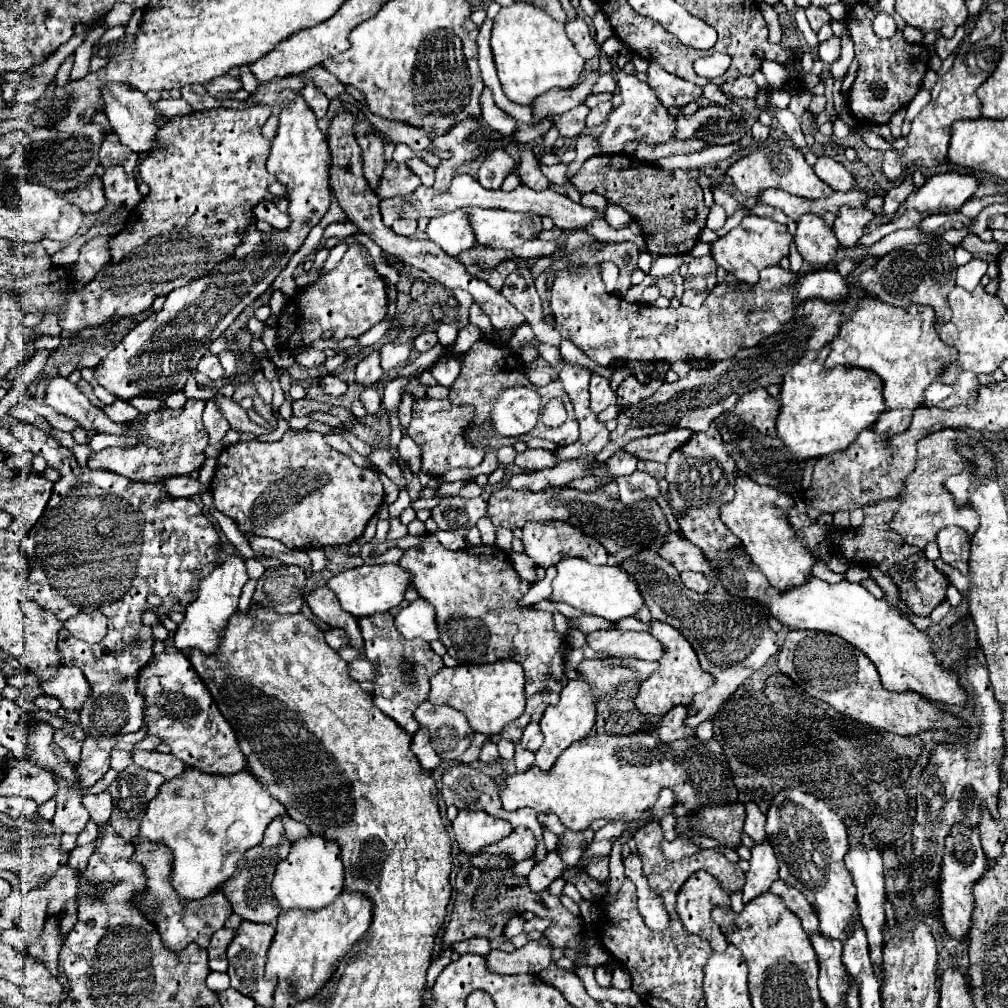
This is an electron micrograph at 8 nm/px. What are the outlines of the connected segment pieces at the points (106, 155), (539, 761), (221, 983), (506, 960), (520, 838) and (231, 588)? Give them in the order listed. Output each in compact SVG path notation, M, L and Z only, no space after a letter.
M114 133L106 135L104 145L100 147L100 165L104 169L112 167L112 165L120 165L127 174L134 174L139 163L140 155L138 153L132 153L126 145L122 145Z
M582 679L568 681L568 685L560 693L560 703L548 707L544 717L540 719L540 729L542 729L542 735L544 735L544 743L536 753L536 763L534 765L538 769L542 769L544 773L548 773L564 749L568 749L572 743L584 739L590 733L590 729L594 725L594 719L596 719L596 705L592 703L592 697L588 697L588 685Z
M210 973L208 979L206 979L206 985L210 989L228 989L230 987L230 977L228 973Z
M542 937L540 941L528 941L522 949L516 949L514 953L492 949L486 955L486 963L490 971L496 971L500 975L538 975L552 963L552 943L546 937Z
M516 827L508 837L504 837L502 841L498 841L494 845L480 849L480 853L508 857L508 859L520 863L524 859L530 859L534 855L534 849L536 849L536 837L532 835L532 831L526 827Z
M228 557L226 561L222 561L214 569L214 573L208 575L200 583L198 599L188 605L184 621L180 623L180 627L174 635L176 649L180 649L182 653L186 653L186 649L198 649L206 655L214 655L220 647L222 633L228 625L228 619L234 615L234 611L238 607L238 599L240 599L240 593L242 593L242 587L246 585L246 581L248 581L248 575L246 575L246 565L242 559Z

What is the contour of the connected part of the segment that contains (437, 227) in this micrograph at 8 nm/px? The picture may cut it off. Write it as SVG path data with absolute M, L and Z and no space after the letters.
M456 209L452 213L444 213L440 217L432 217L426 229L426 237L440 245L448 255L458 255L476 245L476 237L464 209Z

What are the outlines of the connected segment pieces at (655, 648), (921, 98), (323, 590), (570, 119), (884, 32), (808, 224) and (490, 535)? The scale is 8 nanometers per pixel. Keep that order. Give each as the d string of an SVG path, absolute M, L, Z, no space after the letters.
M594 631L588 635L588 645L594 651L608 651L616 657L628 655L646 661L660 661L664 655L664 647L658 639L654 639L650 633L638 631Z
M921 87L919 92L915 95L913 100L909 103L906 108L906 116L904 122L911 122L918 113L928 104L930 101L931 92L930 90Z
M316 587L308 595L308 605L316 617L320 617L330 627L340 627L348 633L350 647L362 649L362 635L358 629L358 619L352 617L352 613L346 613L340 603L336 601L336 595L328 587Z
M578 105L564 115L556 115L554 125L558 127L562 137L578 137L584 129L584 121L586 121L588 113L590 113L590 109L586 105Z
M879 13L876 16L873 22L873 28L876 35L883 39L892 37L897 30L894 19L884 13Z
M804 215L798 219L798 229L794 235L798 253L810 267L824 267L836 259L840 243L832 233L832 227L826 227L822 217Z
M484 516L478 520L476 527L478 528L480 535L482 535L482 544L490 546L495 545L496 527L487 516Z

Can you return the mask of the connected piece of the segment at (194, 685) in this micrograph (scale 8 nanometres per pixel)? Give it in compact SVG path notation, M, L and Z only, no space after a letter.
M180 651L156 655L148 669L142 669L140 673L140 691L146 697L148 735L160 735L164 743L172 747L172 755L180 757L184 765L218 775L246 769L232 727L216 709L212 695L192 669L192 663L188 663L186 655Z

